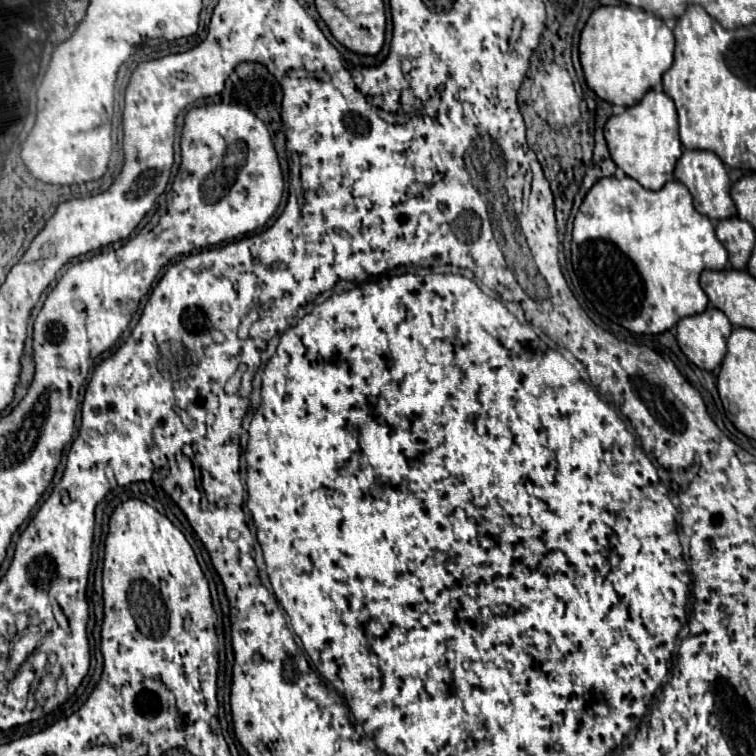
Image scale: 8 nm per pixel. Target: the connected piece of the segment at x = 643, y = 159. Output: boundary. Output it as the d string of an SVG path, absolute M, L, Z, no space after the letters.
M653 88L643 96L639 104L625 108L623 114L611 116L607 120L605 140L613 162L627 176L637 180L647 190L659 190L673 178L675 164L683 154L677 128L679 122L673 100L661 88Z

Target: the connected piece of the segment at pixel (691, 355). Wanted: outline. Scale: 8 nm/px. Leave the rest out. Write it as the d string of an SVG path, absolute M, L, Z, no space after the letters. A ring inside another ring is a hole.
M709 306L705 312L681 318L677 342L681 352L701 370L715 370L727 354L727 336L733 326L723 312Z

